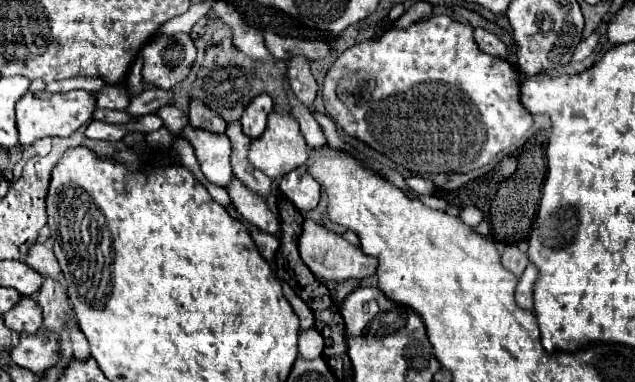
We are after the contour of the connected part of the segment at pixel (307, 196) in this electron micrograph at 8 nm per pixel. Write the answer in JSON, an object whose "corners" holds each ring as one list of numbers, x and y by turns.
{"corners":[[304,165,282,177,278,187,282,197,288,199,302,213,312,211,320,201,320,185,316,179,310,177]]}

